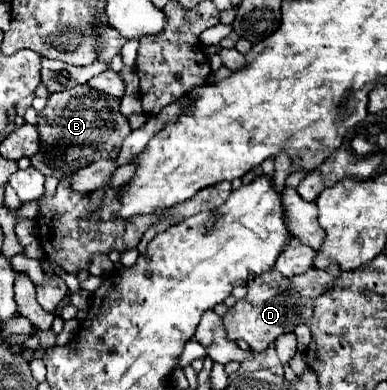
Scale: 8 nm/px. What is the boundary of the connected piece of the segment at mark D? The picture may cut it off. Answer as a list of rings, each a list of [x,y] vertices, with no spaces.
[[[330,264],[326,270],[310,268],[308,272],[292,278],[278,274],[274,268],[260,276],[252,274],[246,284],[246,298],[238,300],[224,316],[224,328],[228,332],[228,338],[234,342],[244,340],[254,352],[264,352],[270,342],[274,342],[286,332],[292,332],[298,324],[304,324],[312,316],[314,300],[328,288],[332,288],[336,274],[340,274],[340,268],[336,264]]]

